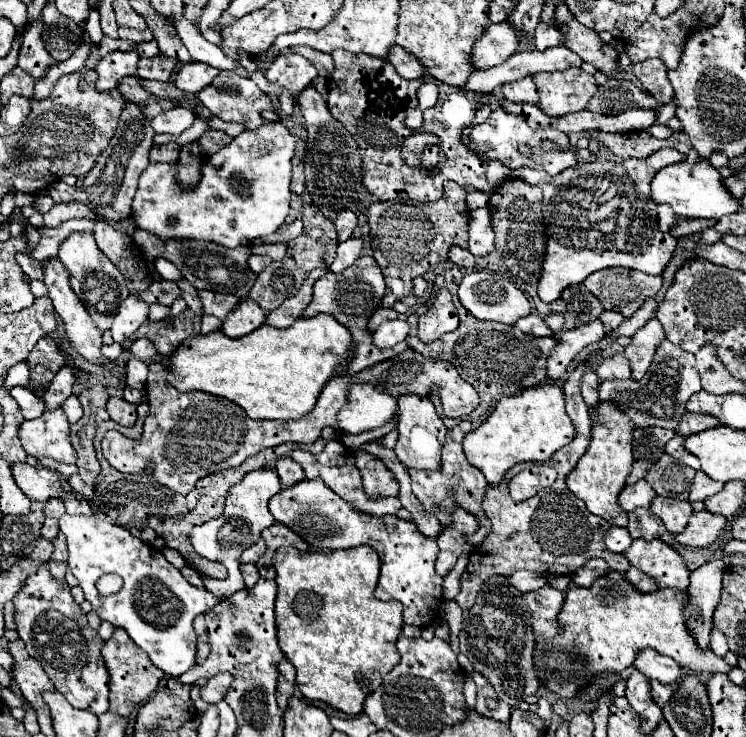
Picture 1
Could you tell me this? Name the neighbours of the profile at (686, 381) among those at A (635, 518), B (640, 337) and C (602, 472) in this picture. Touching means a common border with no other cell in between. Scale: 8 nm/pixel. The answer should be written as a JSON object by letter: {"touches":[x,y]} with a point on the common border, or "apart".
{"A":"apart","B":{"touches":[651,362]},"C":{"touches":[620,410]}}

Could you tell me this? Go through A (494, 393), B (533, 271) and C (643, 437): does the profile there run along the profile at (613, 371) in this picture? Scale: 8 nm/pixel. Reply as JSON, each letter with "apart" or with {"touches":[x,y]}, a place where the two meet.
{"A":"apart","B":"apart","C":"apart"}

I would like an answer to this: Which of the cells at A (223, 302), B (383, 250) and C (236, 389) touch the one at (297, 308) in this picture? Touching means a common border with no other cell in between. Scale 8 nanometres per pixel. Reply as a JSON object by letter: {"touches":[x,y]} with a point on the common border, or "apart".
{"A":"apart","B":"apart","C":{"touches":[283,328]}}

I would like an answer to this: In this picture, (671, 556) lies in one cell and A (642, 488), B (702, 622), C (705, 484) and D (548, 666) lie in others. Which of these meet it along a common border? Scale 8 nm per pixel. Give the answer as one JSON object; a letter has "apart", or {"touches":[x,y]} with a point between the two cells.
{"A":"apart","B":{"touches":[689,580]},"C":"apart","D":{"touches":[673,587]}}

